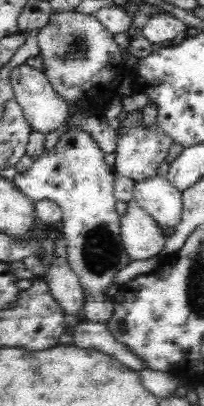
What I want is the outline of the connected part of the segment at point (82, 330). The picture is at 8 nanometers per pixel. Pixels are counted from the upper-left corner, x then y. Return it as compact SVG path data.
M84 322L73 328L69 328L69 324L67 324L65 331L70 331L72 344L80 349L105 353L137 373L145 368L144 362L139 357L114 339L111 332L107 330L106 323Z

